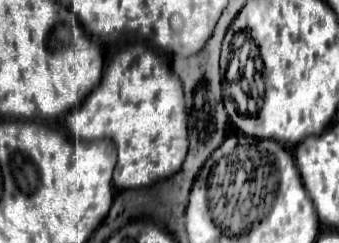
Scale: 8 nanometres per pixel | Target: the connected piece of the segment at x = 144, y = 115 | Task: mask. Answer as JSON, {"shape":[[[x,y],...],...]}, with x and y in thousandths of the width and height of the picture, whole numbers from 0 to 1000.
{"shape":[[[422,181],[363,198],[310,280],[304,337],[233,453],[198,477],[198,527],[233,568],[327,568],[351,626],[333,757],[351,782],[428,774],[528,708],[552,642],[552,469],[540,362],[504,272]]]}

